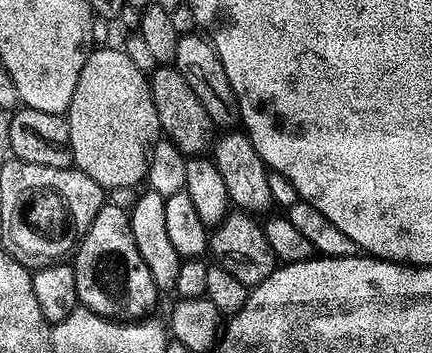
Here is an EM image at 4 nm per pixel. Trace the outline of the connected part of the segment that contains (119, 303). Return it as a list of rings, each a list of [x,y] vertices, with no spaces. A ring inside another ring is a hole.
[[[108,203],[101,206],[99,215],[95,215],[95,223],[91,223],[81,238],[71,264],[75,271],[78,302],[110,321],[134,322],[144,318],[159,296],[157,284],[151,279],[151,271],[147,271],[147,263],[143,263],[139,247],[135,247],[129,210],[123,207]]]

